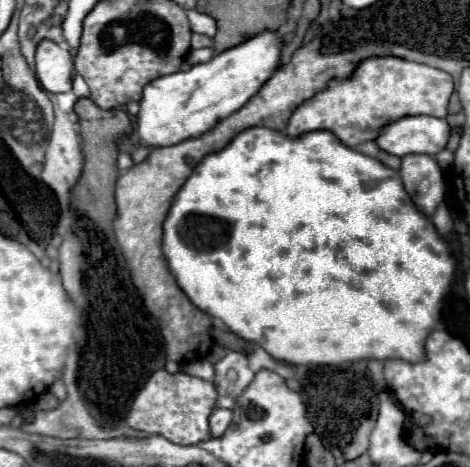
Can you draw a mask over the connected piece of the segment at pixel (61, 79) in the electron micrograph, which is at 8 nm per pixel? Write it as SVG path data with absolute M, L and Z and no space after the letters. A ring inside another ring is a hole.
M42 39L36 49L36 77L50 93L64 93L72 89L74 61L66 47L50 39Z

